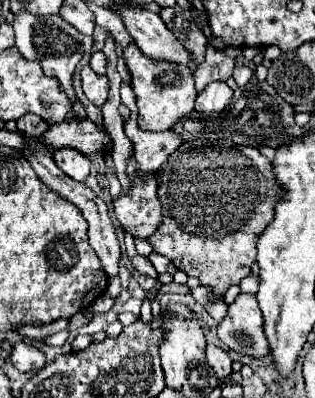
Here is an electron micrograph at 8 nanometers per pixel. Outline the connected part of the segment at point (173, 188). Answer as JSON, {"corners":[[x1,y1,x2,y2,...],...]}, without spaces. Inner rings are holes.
{"corners":[[229,139,185,141,173,151,157,171,159,177,159,201,163,207,163,221,159,229,147,237,153,245,153,253,169,257,177,269,193,275,201,285,211,287,215,295,223,295,231,285,239,285,243,277,251,273,251,265,257,259,257,239,271,223,275,205,283,199,283,187,275,183,273,163,249,145,235,145]]}

